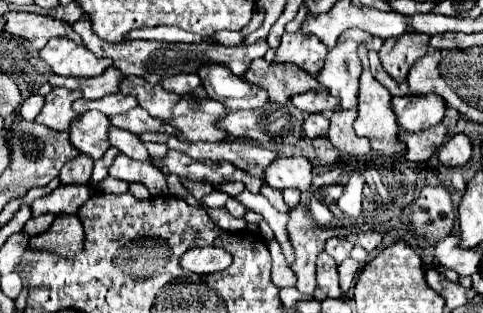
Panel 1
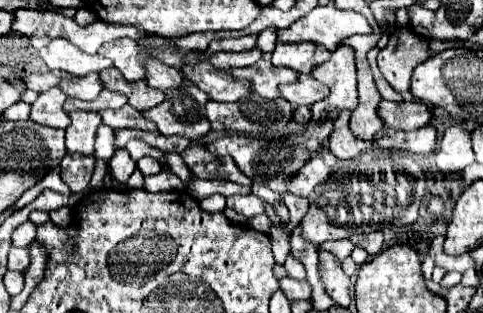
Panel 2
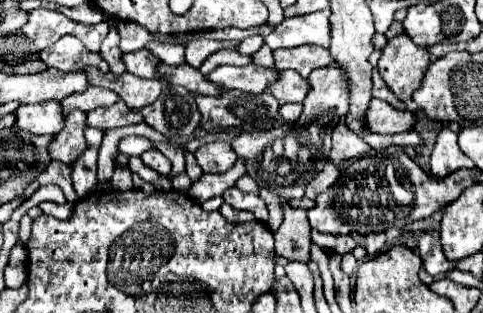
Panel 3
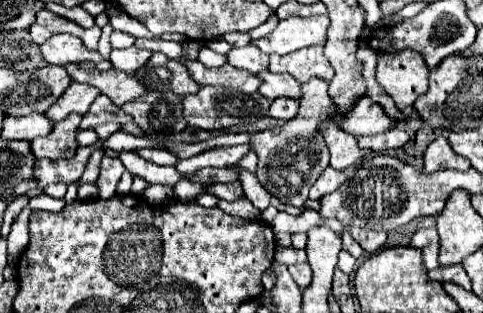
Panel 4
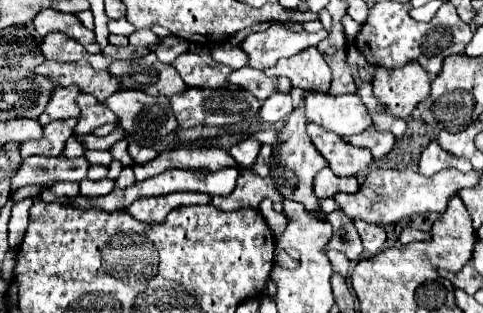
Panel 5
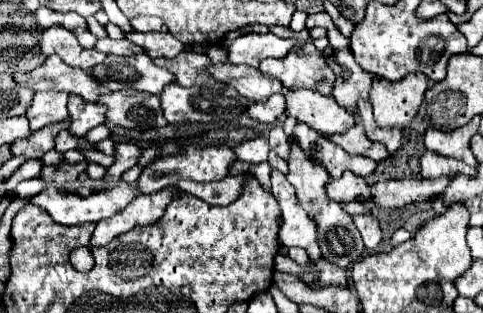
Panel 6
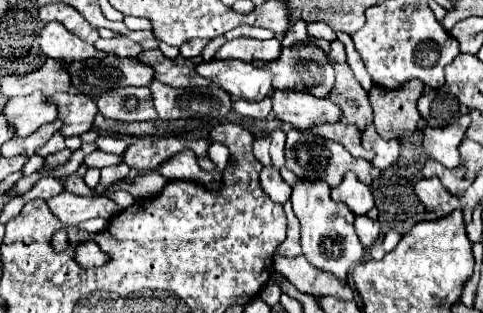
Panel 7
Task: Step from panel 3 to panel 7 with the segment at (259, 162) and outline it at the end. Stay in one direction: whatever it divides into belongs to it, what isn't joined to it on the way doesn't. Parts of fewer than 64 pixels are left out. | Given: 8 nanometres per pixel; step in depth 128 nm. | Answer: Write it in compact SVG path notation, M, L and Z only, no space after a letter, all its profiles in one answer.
M300 180L292 188L294 190L290 196L290 202L300 220L304 256L316 268L326 270L340 280L346 280L350 268L354 268L364 256L364 246L360 244L360 240L354 232L354 214L350 212L350 208L346 204L334 202L330 198L330 186L324 182Z

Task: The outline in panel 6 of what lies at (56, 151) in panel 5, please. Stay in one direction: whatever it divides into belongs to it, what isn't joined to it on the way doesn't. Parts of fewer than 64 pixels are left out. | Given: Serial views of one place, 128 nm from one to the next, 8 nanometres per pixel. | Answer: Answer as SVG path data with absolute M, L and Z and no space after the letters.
M68 120L66 122L58 122L58 124L50 124L50 126L44 126L36 132L32 132L28 138L24 140L16 140L12 144L12 152L16 156L26 156L26 158L40 158L44 156L44 152L52 150L54 148L54 138L58 136L58 132L62 130L68 130Z

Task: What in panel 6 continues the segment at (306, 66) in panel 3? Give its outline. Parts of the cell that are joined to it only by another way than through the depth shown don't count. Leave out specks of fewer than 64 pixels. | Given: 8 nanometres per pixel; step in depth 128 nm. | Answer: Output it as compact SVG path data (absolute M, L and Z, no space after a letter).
M314 44L294 48L282 59L267 58L260 63L259 70L266 75L280 78L290 90L310 88L320 94L330 94L334 88L336 74L328 66L324 54Z

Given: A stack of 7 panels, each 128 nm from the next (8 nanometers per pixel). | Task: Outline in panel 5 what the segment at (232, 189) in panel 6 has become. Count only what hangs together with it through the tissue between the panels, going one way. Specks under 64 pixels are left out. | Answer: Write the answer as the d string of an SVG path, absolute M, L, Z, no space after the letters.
M242 170L238 178L238 186L232 196L212 196L212 204L220 210L240 210L240 208L258 208L264 198L272 202L282 201L283 195L276 192L268 178L256 176L252 170Z

